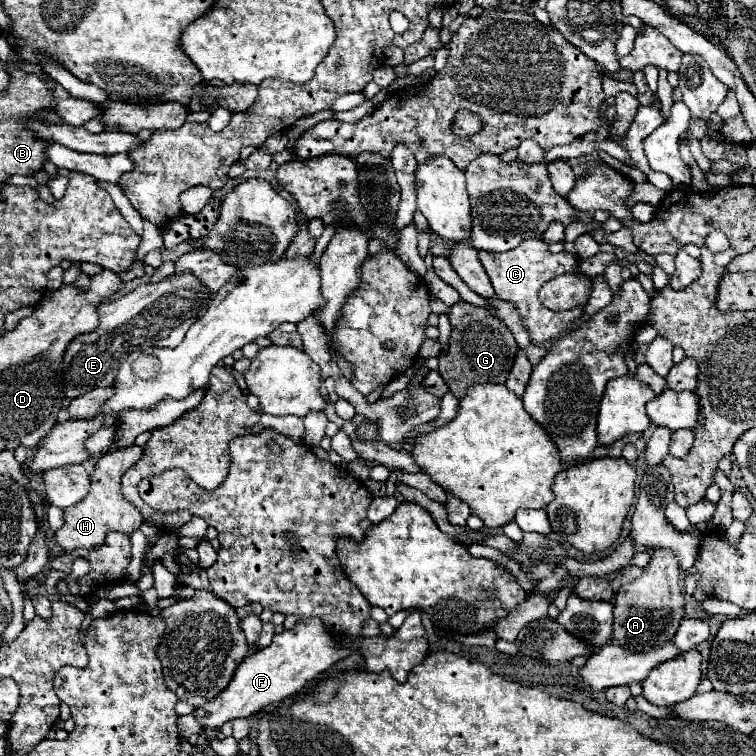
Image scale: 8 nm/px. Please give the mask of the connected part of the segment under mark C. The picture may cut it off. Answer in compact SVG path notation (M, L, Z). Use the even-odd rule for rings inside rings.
M538 238L538 240L524 240L518 248L510 250L510 252L502 252L502 254L480 252L480 262L482 262L482 266L484 266L492 286L496 290L496 298L516 304L516 308L518 308L518 312L530 332L532 342L544 344L544 342L556 340L564 334L564 330L566 332L572 330L576 320L582 318L582 314L584 314L582 306L572 308L570 312L552 312L546 306L542 306L542 302L538 302L538 290L542 288L542 284L546 280L552 280L554 276L560 276L566 272L574 272L576 264L578 264L576 256L572 256L568 252L552 254L548 250L548 244Z

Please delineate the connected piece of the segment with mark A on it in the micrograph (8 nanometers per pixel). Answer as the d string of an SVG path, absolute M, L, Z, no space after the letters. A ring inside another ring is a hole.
M656 548L642 576L620 586L614 598L614 642L634 652L648 652L666 640L672 640L678 624L684 620L686 592L682 582L682 568L678 556L668 548ZM650 598L650 606L646 606Z

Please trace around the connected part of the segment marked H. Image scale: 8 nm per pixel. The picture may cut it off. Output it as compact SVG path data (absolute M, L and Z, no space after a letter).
M130 446L130 448L122 448L122 450L112 450L108 454L102 454L98 460L96 460L96 466L90 474L90 492L82 498L82 502L66 508L66 516L64 516L64 526L54 534L54 540L56 544L66 550L66 552L72 552L76 548L96 548L104 542L106 534L112 532L112 530L118 530L118 532L124 532L124 534L130 534L134 530L138 530L142 526L142 516L138 512L138 508L134 504L130 504L124 494L122 494L122 484L120 484L120 478L122 474L134 464L138 462L142 456L142 448L140 446Z

